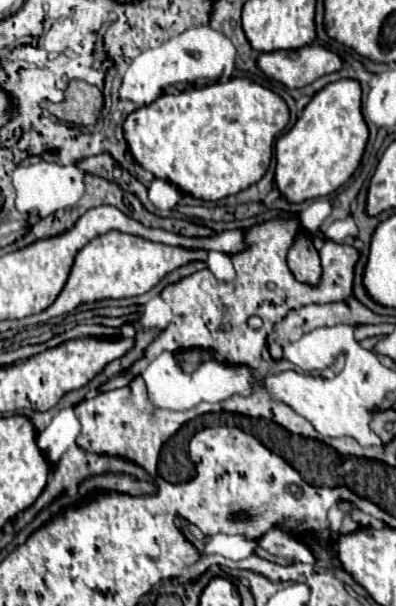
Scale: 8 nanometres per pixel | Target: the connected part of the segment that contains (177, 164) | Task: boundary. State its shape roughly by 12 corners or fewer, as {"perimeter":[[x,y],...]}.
{"perimeter":[[249,78],[133,110],[135,162],[217,202],[263,178],[289,108]]}

